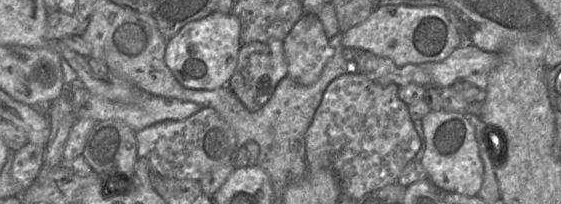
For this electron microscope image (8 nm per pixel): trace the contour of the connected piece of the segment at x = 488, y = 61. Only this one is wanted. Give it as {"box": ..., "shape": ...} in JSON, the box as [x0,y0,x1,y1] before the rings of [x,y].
{"box":[418,40,500,91],"shape":[[[470,40],[464,41],[446,59],[440,62],[418,64],[431,77],[431,85],[439,89],[463,79],[485,91],[490,72],[500,62],[499,53],[486,52]]]}

